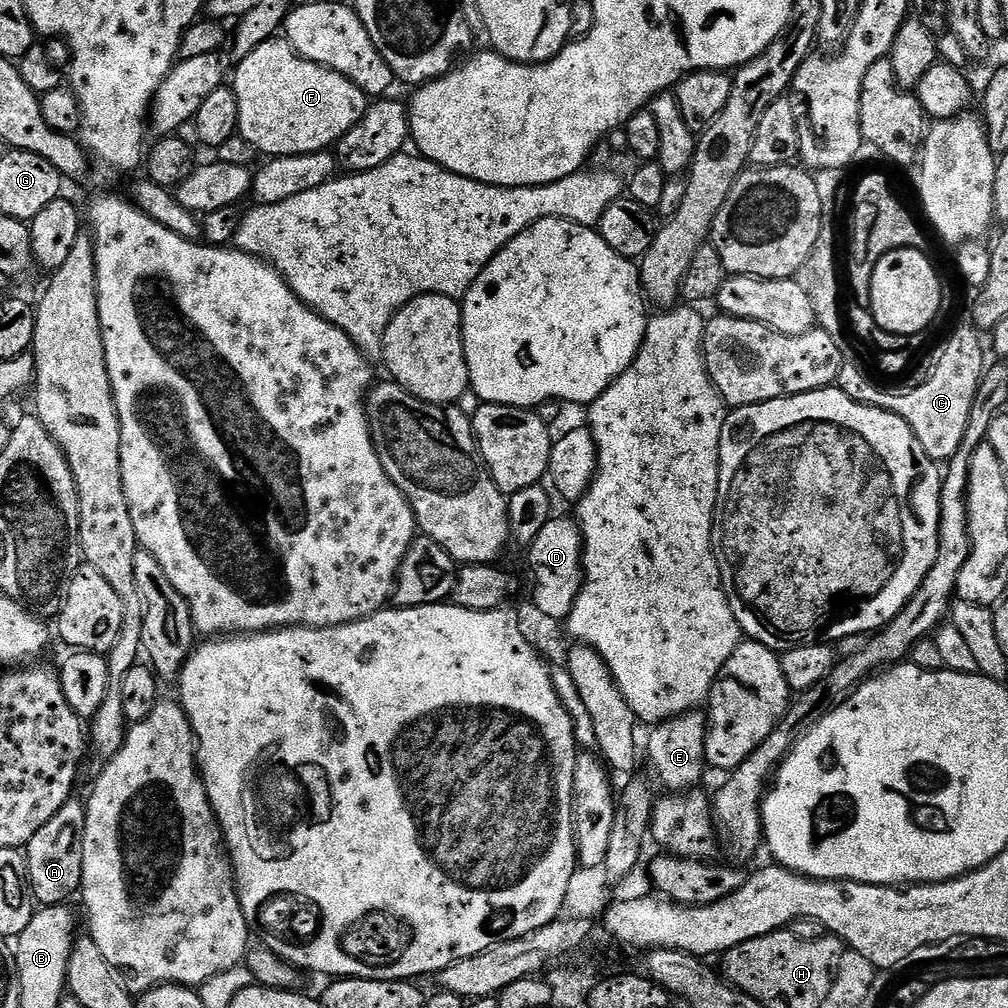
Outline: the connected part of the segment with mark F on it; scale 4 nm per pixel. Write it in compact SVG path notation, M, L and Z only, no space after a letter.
M284 38L262 42L250 54L246 54L236 68L236 97L238 98L238 134L265 157L297 156L311 152L323 152L335 146L366 114L370 97L354 86L350 78L338 74L321 64L315 64L299 56Z

